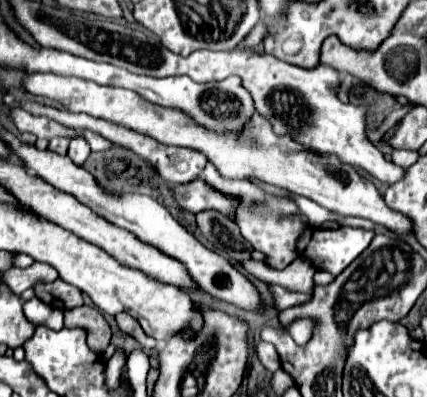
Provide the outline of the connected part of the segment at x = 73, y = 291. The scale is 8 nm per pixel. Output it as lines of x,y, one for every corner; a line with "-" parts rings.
60,278
54,280
54,282
50,282
50,284
38,284
36,296
44,304
60,308
60,310
70,310
70,308
76,308
76,306
84,304
82,292
78,292
78,288
66,284

